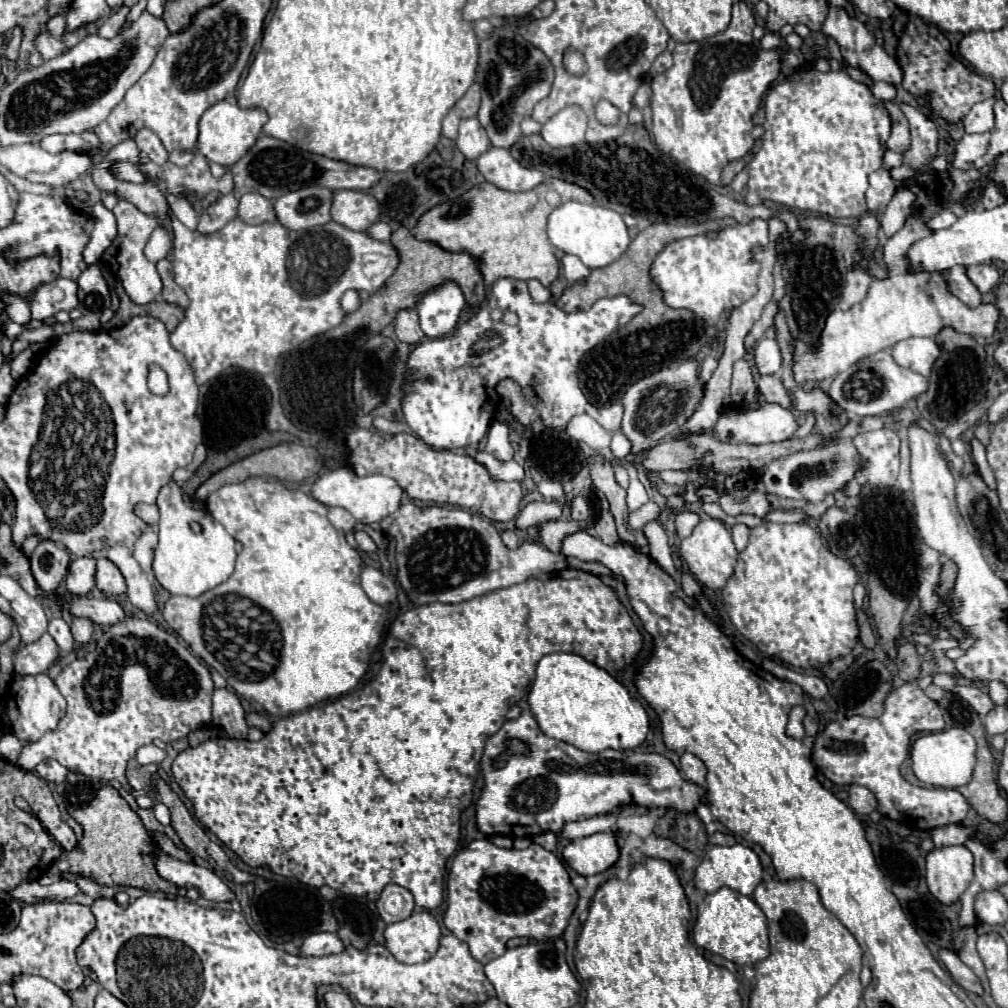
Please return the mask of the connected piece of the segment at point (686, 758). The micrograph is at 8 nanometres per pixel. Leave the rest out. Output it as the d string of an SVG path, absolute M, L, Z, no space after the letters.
M682 754L680 756L680 764L682 764L682 772L684 772L688 782L704 786L704 782L706 782L706 766L698 756Z

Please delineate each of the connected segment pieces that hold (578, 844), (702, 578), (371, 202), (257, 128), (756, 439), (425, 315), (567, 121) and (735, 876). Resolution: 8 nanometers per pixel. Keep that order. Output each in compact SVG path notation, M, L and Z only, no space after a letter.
M598 832L586 838L572 840L562 852L566 864L582 876L602 874L620 858L618 832Z
M704 518L698 522L698 526L692 530L692 534L680 542L680 556L686 562L688 570L696 576L696 580L702 586L720 590L720 588L724 588L726 580L734 572L738 552L734 548L734 542L732 542L732 536L730 536L730 530L726 528L726 524L716 518Z
M338 190L330 208L332 220L350 230L368 230L378 220L378 202L368 192Z
M220 100L214 106L210 106L200 118L200 134L198 134L196 148L210 162L216 162L216 164L222 164L228 168L230 164L238 162L246 154L246 148L250 148L250 144L254 144L254 140L260 136L266 120L268 120L268 116L260 108L242 110L234 100Z
M766 402L766 404L760 404L758 408L736 408L736 406L726 408L720 414L716 426L712 428L712 434L722 442L730 442L730 444L742 444L744 442L744 444L760 446L760 444L788 440L796 432L796 428L798 428L798 424L796 424L796 420L788 408L782 408L780 404Z
M446 280L440 286L424 292L416 304L422 332L428 338L438 338L452 332L464 306L464 292L454 280Z
M566 106L542 126L542 138L552 148L570 148L584 142L586 114L580 106Z
M734 844L734 846L712 846L706 852L706 856L700 862L700 866L696 868L694 884L696 884L698 890L704 890L704 892L716 892L722 886L728 886L728 888L734 888L736 892L752 898L754 888L762 880L762 871L760 858L754 854L752 848L742 846L742 844Z

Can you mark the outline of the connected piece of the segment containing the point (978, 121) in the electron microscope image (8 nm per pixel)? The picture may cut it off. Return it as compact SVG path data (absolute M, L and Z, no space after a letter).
M994 98L978 102L972 106L972 110L962 118L962 124L966 128L968 134L972 132L988 132L990 128L994 128Z

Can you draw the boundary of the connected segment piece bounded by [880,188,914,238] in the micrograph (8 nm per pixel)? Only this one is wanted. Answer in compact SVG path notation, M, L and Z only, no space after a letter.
M900 188L900 190L894 194L894 198L892 198L892 202L888 204L886 212L880 216L880 226L882 226L886 238L894 236L894 234L904 226L906 216L910 214L912 202L914 202L914 194L912 194L910 190L906 190L906 188Z

